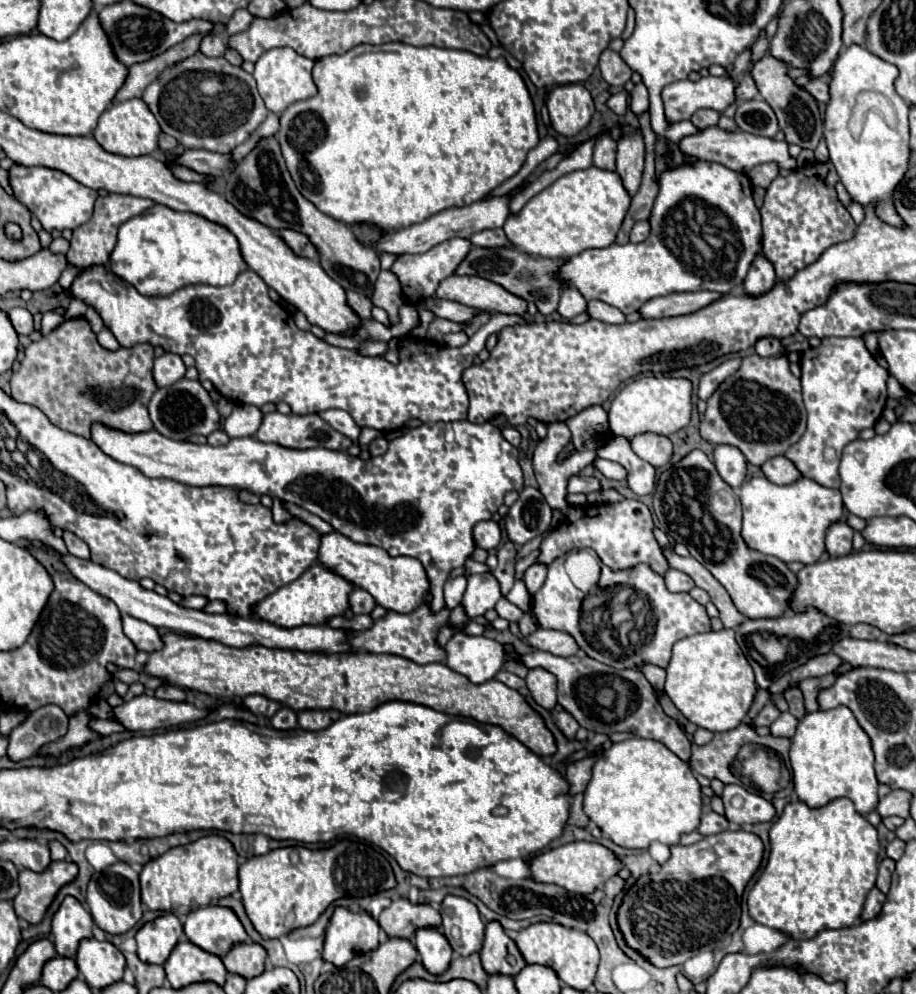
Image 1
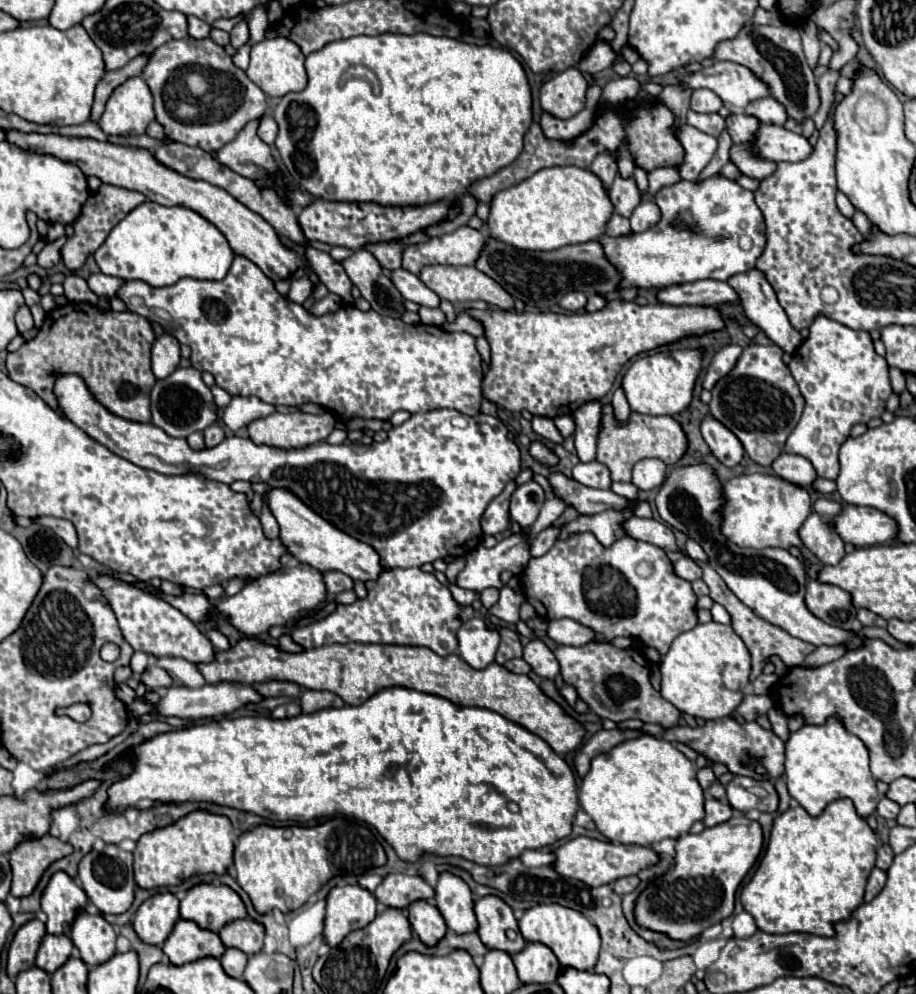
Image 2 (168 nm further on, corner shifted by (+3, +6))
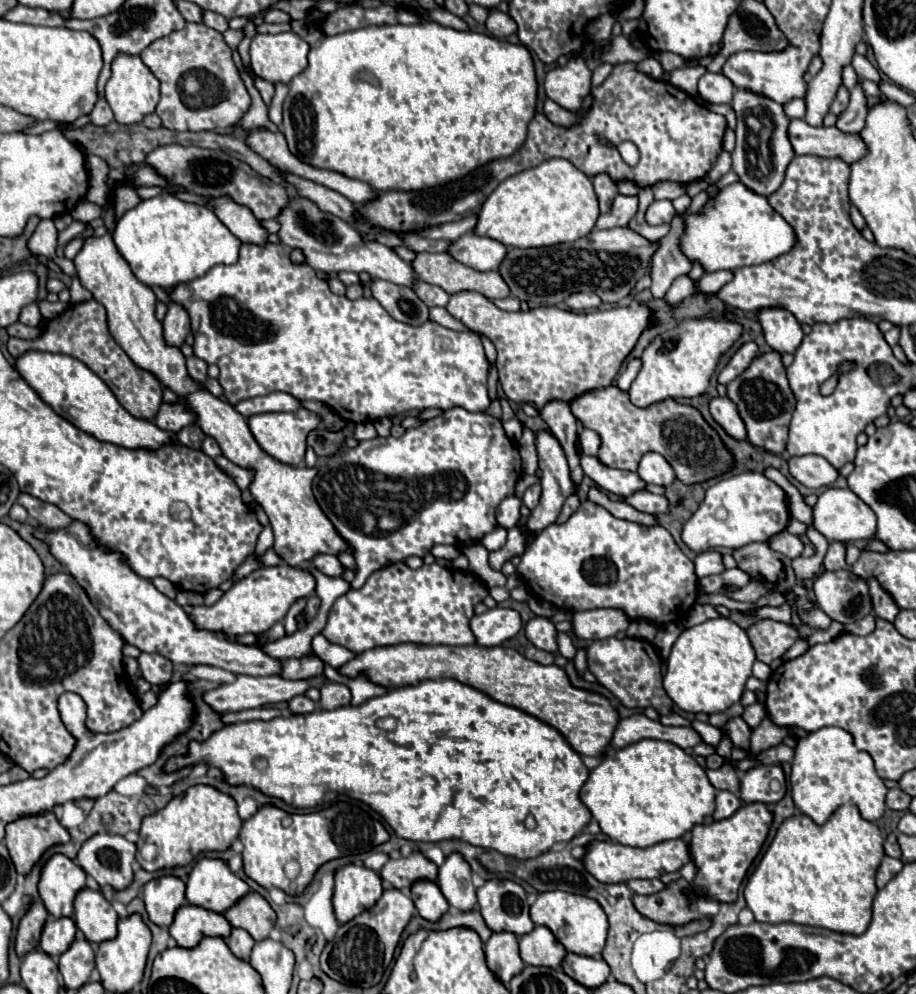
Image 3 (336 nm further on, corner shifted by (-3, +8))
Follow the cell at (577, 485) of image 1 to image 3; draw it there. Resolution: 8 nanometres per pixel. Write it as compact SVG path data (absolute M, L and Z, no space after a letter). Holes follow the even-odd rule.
M584 454L580 456L580 464L582 464L584 474L590 476L596 486L600 486L602 490L606 490L618 498L628 498L634 492L646 490L646 482L636 472L608 468L598 458L584 456Z

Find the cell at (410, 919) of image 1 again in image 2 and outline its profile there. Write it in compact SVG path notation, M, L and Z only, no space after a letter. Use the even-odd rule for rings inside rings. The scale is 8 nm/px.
M388 874L382 884L374 890L378 902L386 908L406 910L410 904L418 900L432 900L434 890L424 882L422 876L408 876L408 874Z

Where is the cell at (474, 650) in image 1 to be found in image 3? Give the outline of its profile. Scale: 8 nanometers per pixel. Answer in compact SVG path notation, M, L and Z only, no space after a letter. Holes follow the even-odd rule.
M492 608L470 620L470 628L480 646L500 646L504 640L514 638L522 628L520 614L510 608Z

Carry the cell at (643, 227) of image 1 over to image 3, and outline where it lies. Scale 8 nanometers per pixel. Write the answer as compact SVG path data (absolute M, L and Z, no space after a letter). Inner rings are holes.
M656 200L650 204L650 208L646 212L646 222L652 226L670 224L672 218L674 218L674 206L670 200Z

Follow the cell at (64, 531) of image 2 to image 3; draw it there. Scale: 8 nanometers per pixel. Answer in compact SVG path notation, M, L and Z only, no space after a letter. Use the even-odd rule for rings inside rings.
M26 492L18 494L18 504L22 504L28 510L30 520L36 520L38 524L42 524L46 528L64 528L72 522L72 518L68 514L64 514L58 506L36 500L34 496L28 496Z

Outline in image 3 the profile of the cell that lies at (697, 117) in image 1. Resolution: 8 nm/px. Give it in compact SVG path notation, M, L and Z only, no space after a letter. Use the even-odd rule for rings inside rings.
M706 72L698 80L698 94L710 104L730 104L734 96L734 84L722 72Z

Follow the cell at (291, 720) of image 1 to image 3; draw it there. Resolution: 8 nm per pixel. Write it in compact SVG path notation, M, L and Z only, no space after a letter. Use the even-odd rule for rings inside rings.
M294 696L288 702L288 708L290 708L292 714L306 714L306 712L314 712L316 704L308 696Z

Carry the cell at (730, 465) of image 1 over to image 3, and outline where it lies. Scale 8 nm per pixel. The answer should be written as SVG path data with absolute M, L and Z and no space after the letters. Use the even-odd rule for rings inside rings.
M716 396L710 400L710 412L714 416L714 420L734 438L744 440L746 438L746 428L744 422L740 420L738 408L736 404L732 404L732 400L728 400L728 396Z

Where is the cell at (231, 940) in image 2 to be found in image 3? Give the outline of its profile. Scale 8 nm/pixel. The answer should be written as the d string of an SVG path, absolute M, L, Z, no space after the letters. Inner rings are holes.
M248 892L242 896L232 908L224 912L224 916L232 926L248 930L254 940L268 938L268 932L276 924L276 912L258 892Z

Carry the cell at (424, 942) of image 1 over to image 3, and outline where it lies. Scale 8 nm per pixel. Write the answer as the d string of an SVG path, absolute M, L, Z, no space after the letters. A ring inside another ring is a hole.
M418 880L416 884L412 884L410 898L414 900L420 916L430 922L438 920L450 908L450 904L448 904L448 900L444 900L444 894L440 892L438 884L432 880Z

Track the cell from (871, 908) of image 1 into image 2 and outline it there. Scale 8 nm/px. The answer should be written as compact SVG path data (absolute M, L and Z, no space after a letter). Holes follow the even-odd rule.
M874 868L870 878L868 878L868 886L866 886L866 894L864 894L864 902L870 902L874 896L880 894L880 890L886 884L886 872L880 868Z

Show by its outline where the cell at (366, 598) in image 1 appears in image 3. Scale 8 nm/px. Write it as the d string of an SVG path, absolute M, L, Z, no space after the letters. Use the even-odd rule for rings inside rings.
M320 554L312 558L312 564L324 572L326 576L342 576L342 564L338 562L336 556L328 556L328 554Z

